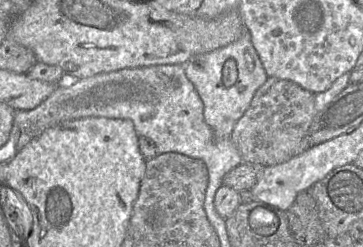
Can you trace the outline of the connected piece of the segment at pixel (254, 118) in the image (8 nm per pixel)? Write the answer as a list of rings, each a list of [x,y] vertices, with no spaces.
[[[268,77],[230,135],[242,161],[265,168],[285,163],[309,149],[307,134],[316,115],[314,95],[294,82]]]

